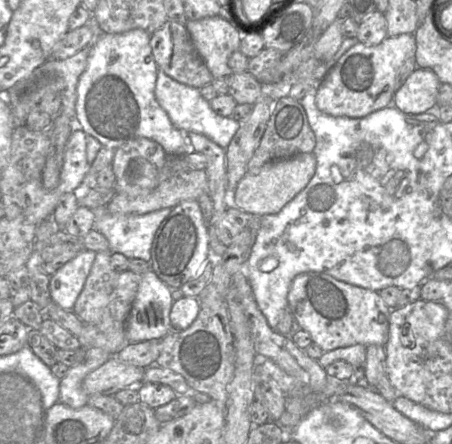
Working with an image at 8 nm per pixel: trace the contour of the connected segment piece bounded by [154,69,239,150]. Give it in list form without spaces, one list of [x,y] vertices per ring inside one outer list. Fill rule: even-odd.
[[[158,69],[154,92],[157,102],[166,111],[173,125],[184,133],[194,132],[204,135],[226,150],[239,129],[239,122],[230,116],[223,117],[217,114],[198,88],[174,80],[161,69]]]

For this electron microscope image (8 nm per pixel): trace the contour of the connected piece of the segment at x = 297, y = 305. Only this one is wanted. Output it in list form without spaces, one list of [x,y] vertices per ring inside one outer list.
[[[302,272],[294,277],[288,293],[288,308],[301,328],[309,332],[324,352],[363,344],[386,346],[391,310],[377,291],[340,281],[329,274]]]

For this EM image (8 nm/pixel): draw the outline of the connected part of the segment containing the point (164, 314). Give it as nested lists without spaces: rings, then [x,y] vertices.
[[[153,271],[142,274],[138,291],[125,326],[127,343],[162,339],[168,335],[172,331],[170,312],[173,302],[170,287]]]

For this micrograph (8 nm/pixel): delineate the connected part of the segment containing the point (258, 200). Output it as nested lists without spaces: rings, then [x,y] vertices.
[[[313,152],[268,162],[259,170],[246,173],[234,192],[231,192],[231,203],[240,210],[259,217],[276,214],[309,183],[315,171],[316,157]]]

